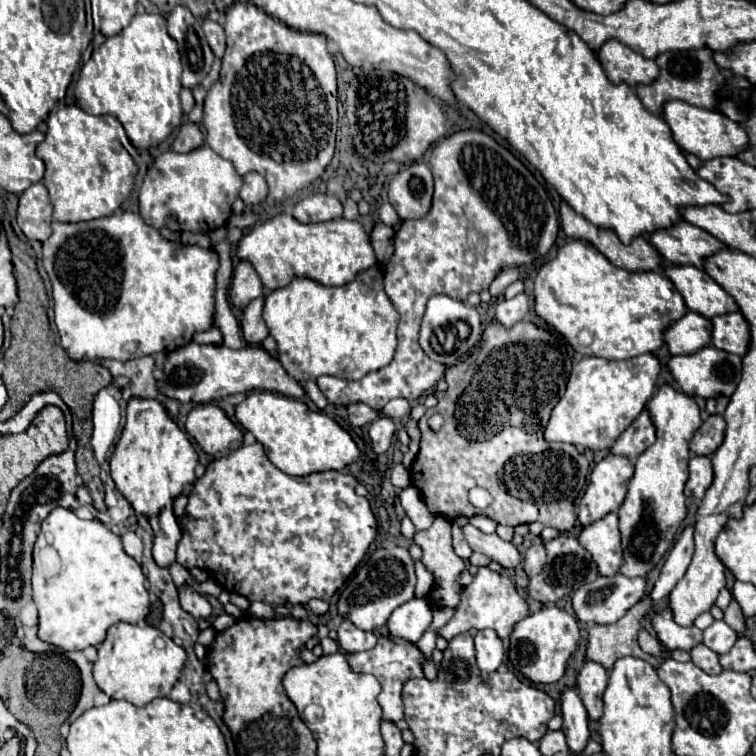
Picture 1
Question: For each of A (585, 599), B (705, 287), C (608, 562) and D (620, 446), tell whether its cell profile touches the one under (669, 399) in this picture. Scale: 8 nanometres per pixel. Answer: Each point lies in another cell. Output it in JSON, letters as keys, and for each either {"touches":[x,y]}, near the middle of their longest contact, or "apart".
{"A":{"touches":[632,577]},"B":"apart","C":{"touches":[620,541]},"D":{"touches":[655,434]}}

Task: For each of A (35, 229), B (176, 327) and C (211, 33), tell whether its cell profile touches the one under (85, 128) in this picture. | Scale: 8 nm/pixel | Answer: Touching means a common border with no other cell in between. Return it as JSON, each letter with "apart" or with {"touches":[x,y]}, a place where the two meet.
{"A":{"touches":[49,198]},"B":{"touches":[86,220]},"C":"apart"}

